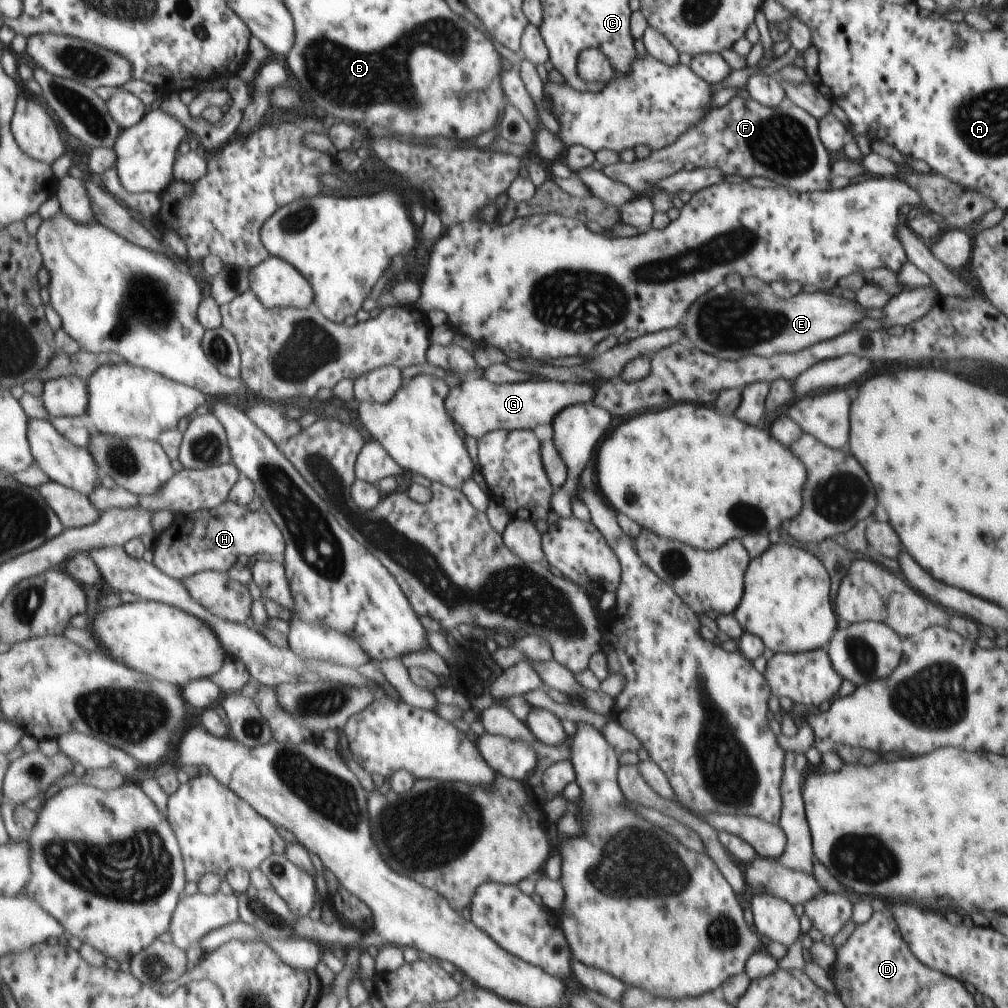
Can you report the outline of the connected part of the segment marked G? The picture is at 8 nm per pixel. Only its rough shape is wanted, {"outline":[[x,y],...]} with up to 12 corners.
{"outline":[[467,378],[444,405],[465,436],[549,426],[591,384]]}

